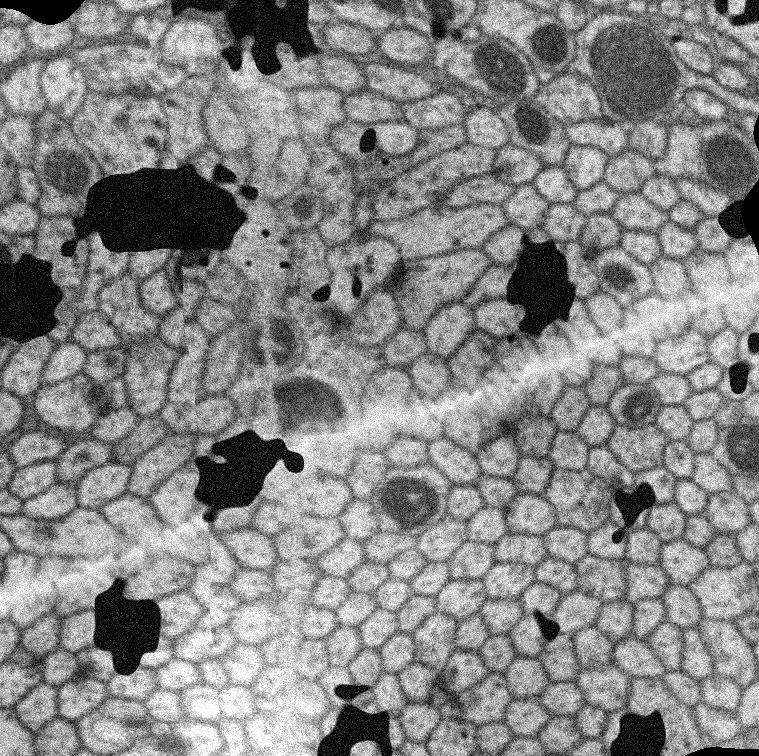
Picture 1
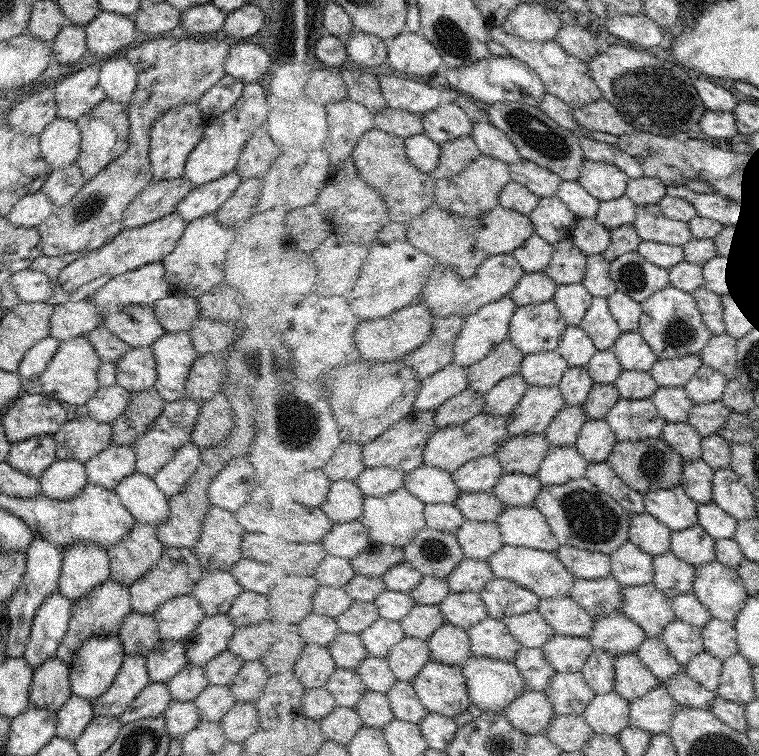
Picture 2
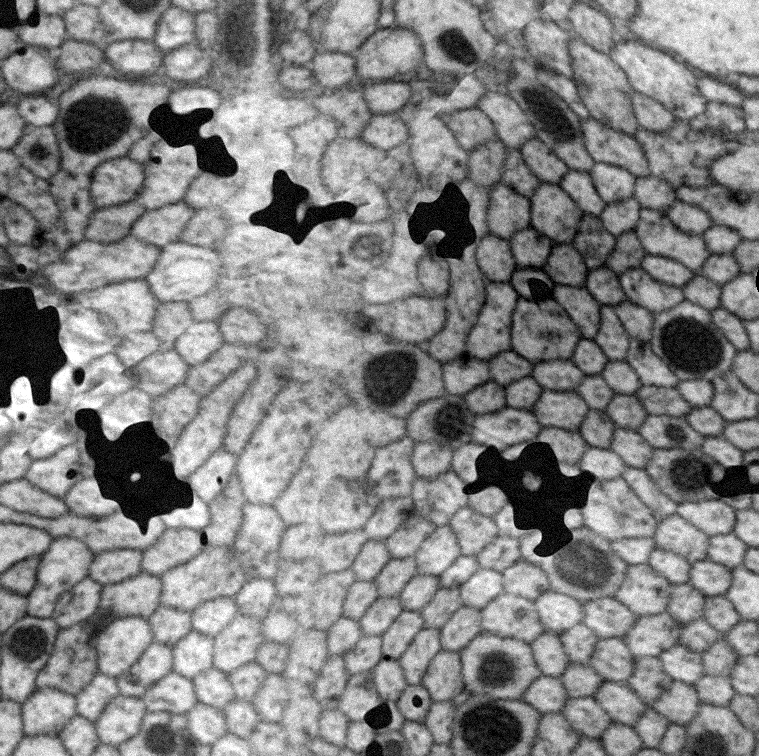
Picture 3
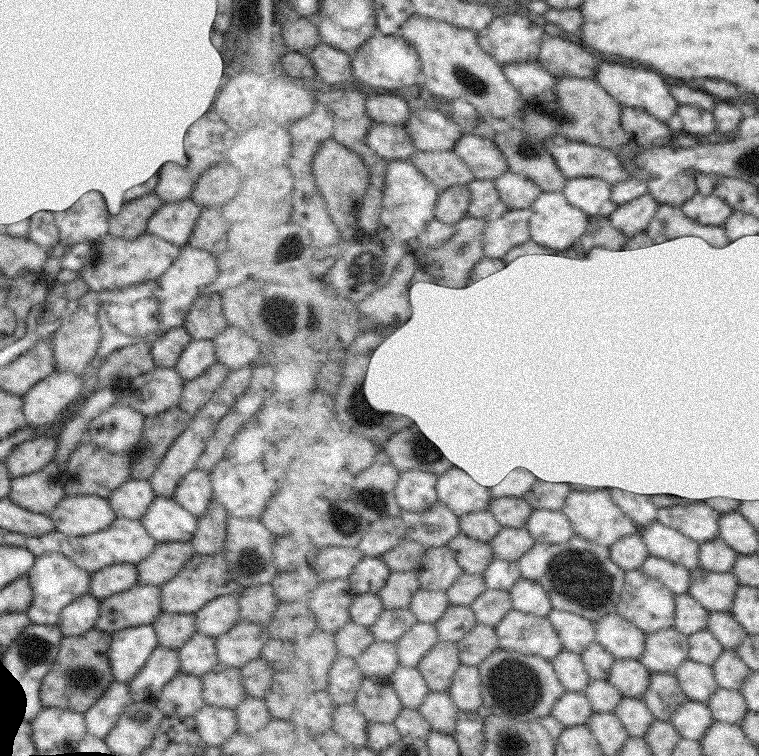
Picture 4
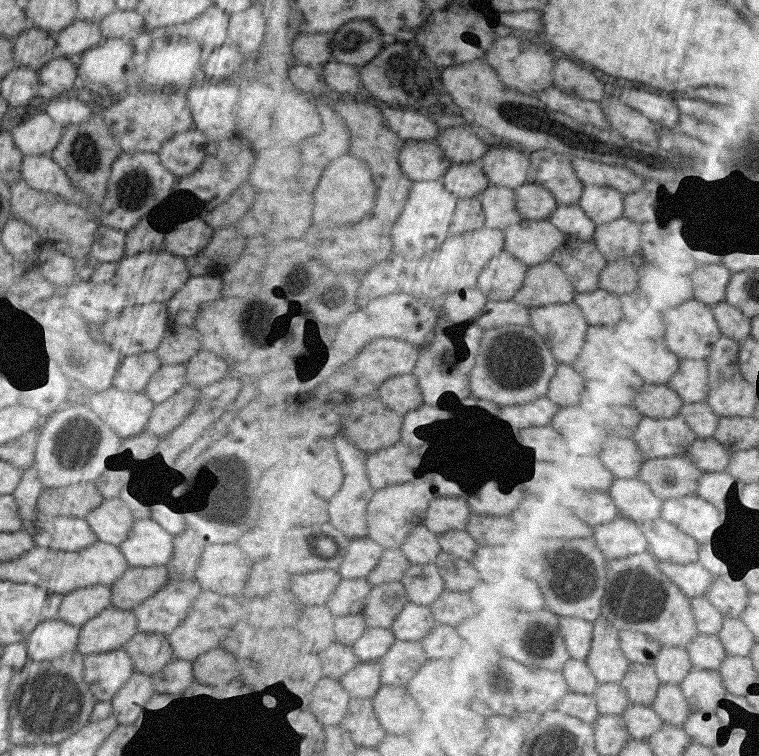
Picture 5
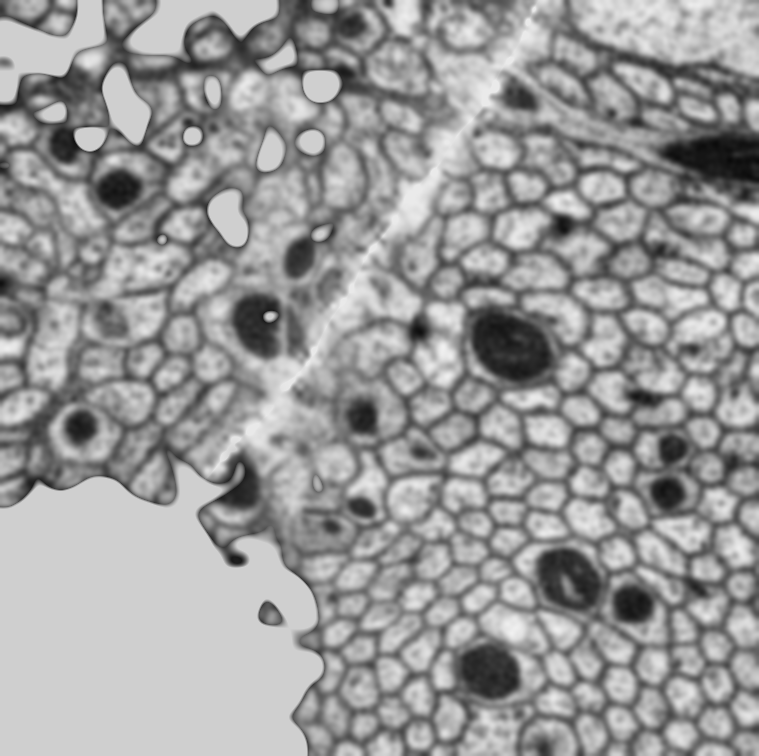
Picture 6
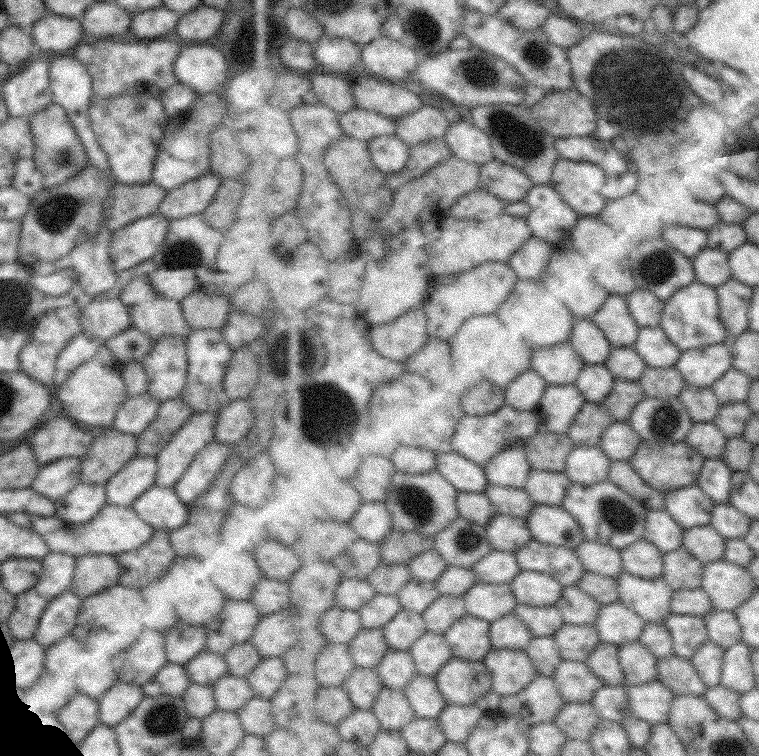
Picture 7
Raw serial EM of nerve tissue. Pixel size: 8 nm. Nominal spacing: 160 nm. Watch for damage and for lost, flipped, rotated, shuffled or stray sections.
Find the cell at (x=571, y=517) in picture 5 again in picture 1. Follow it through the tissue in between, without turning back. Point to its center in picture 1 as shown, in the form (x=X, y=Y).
(x=530, y=514)

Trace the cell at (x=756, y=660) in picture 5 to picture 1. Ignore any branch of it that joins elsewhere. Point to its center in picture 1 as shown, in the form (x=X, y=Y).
(x=683, y=607)

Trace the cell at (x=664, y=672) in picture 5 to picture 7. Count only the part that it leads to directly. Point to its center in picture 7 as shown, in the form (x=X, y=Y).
(x=618, y=624)

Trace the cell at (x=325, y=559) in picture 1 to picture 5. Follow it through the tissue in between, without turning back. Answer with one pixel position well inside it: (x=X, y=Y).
(x=351, y=598)

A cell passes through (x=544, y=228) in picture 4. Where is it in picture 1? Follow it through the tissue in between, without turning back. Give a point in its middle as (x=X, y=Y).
(x=527, y=210)

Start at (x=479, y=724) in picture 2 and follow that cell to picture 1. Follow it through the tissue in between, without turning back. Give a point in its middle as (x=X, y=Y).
(x=452, y=746)

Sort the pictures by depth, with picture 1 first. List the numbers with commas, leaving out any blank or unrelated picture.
1, 7, 2, 3, 4, 6, 5

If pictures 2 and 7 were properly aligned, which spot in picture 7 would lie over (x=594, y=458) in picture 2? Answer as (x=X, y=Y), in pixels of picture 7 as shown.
(x=619, y=460)

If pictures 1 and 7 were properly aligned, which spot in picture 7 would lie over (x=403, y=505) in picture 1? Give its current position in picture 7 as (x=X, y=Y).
(x=409, y=506)

